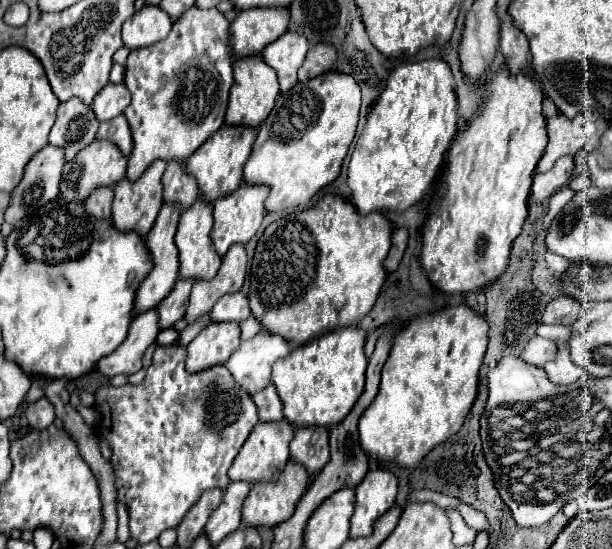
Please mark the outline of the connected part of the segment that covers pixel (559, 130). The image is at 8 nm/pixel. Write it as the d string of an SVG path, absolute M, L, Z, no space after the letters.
M588 112L576 118L566 118L562 114L548 118L548 148L538 162L536 172L548 172L558 158L576 156L584 144L596 134L596 126Z

